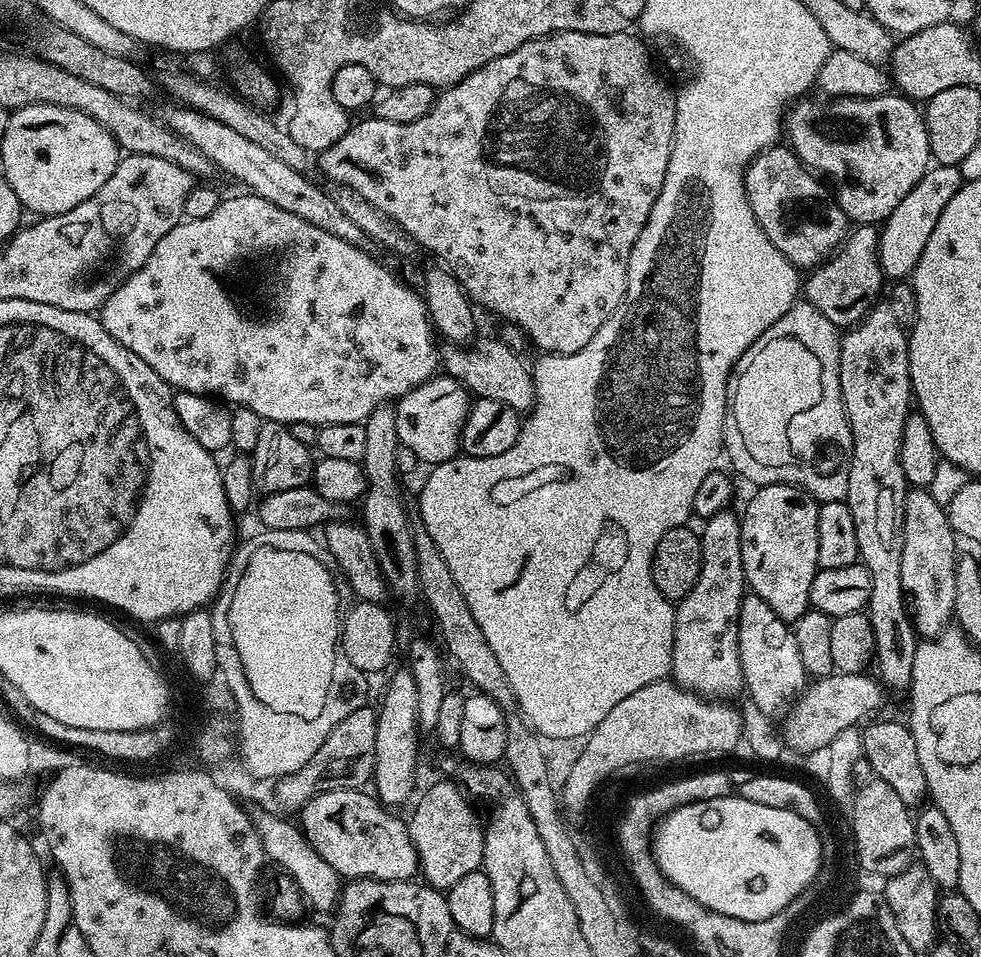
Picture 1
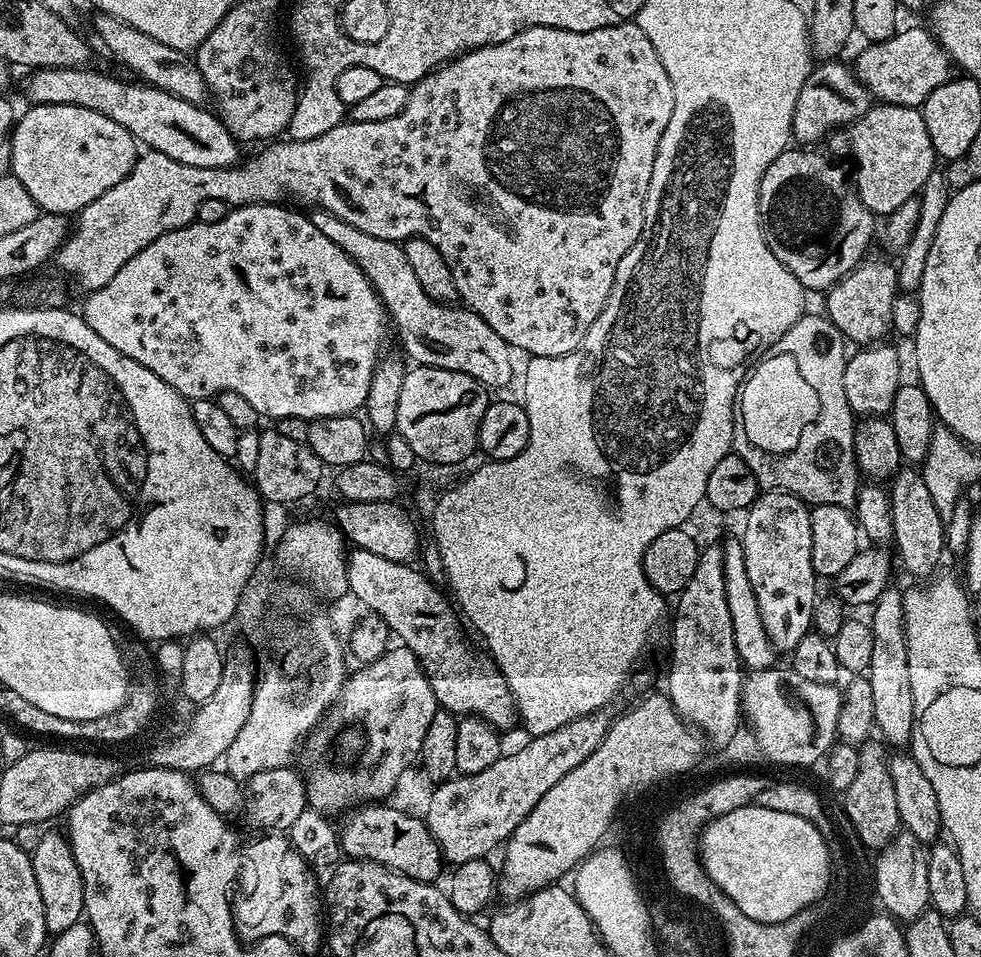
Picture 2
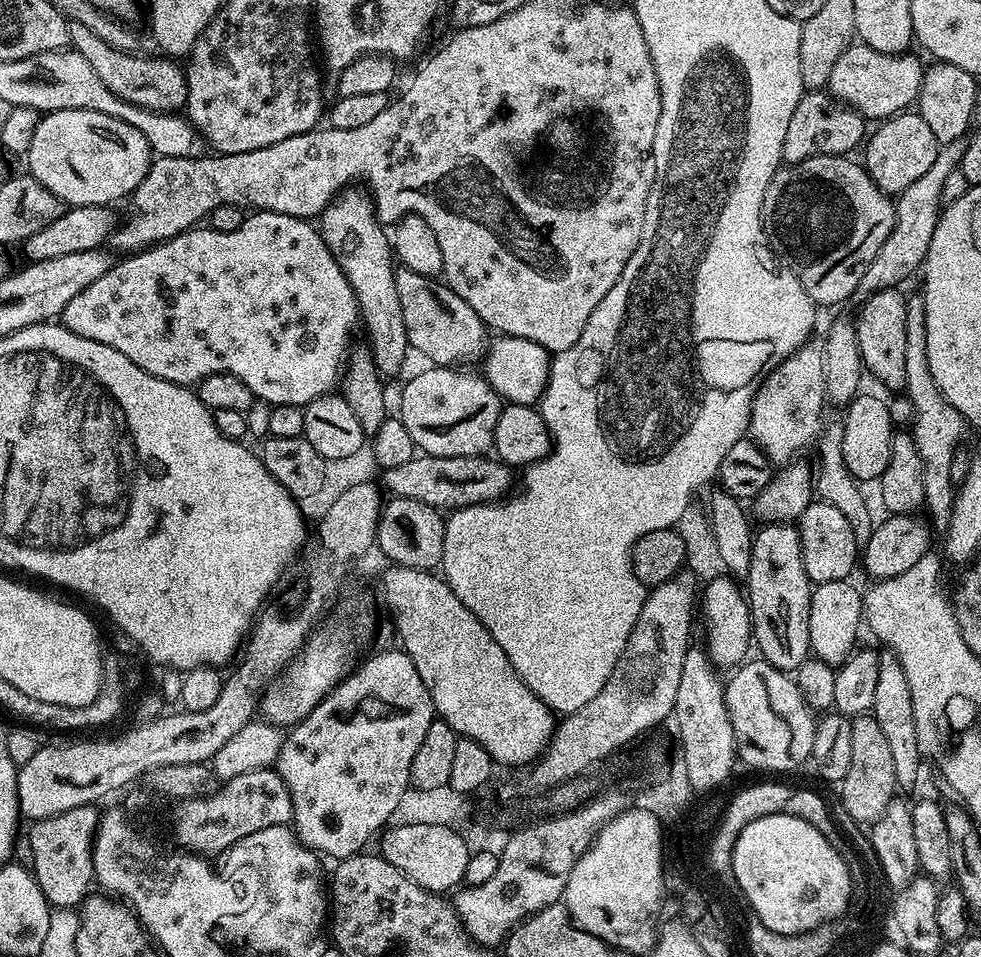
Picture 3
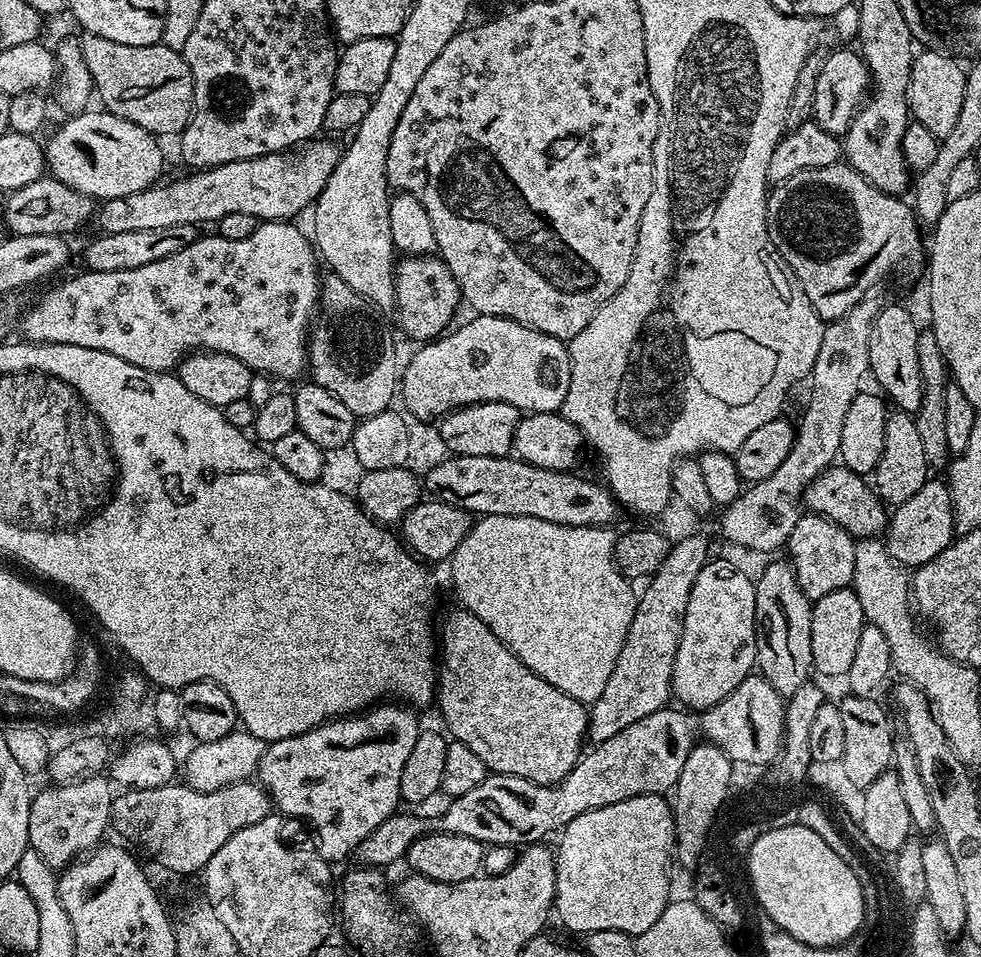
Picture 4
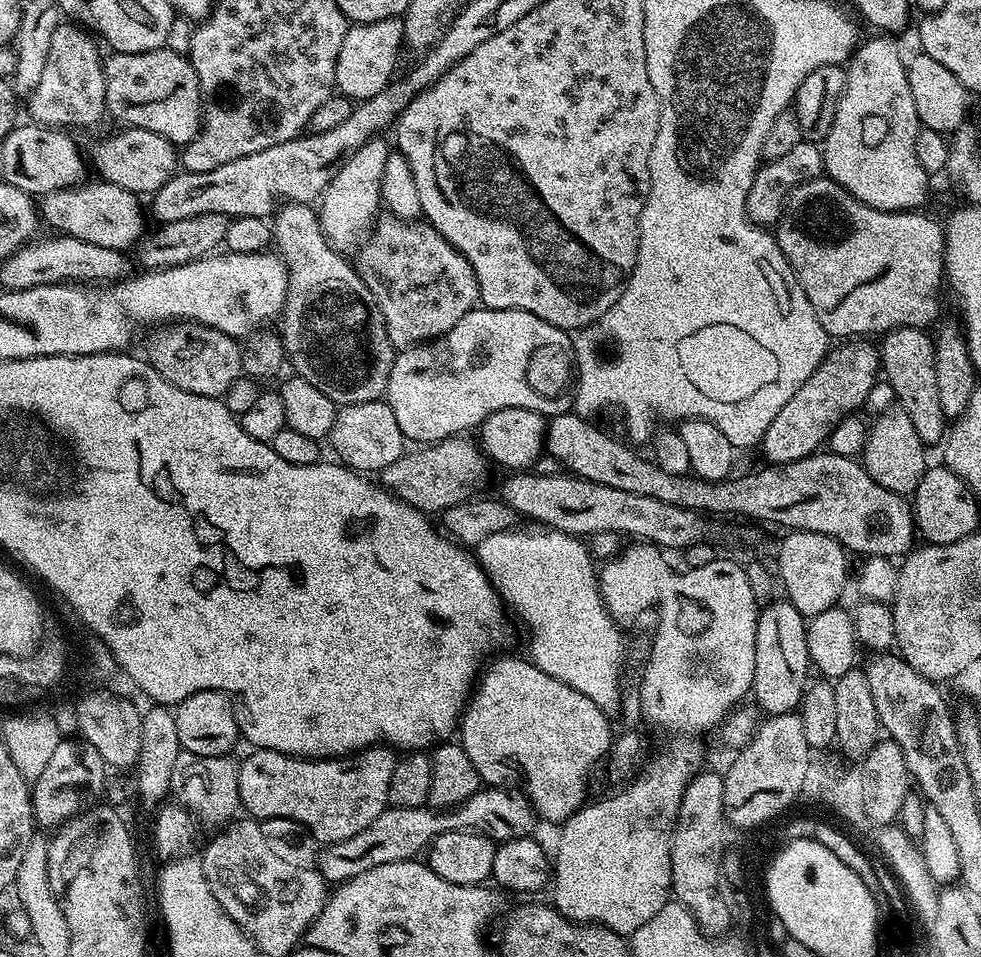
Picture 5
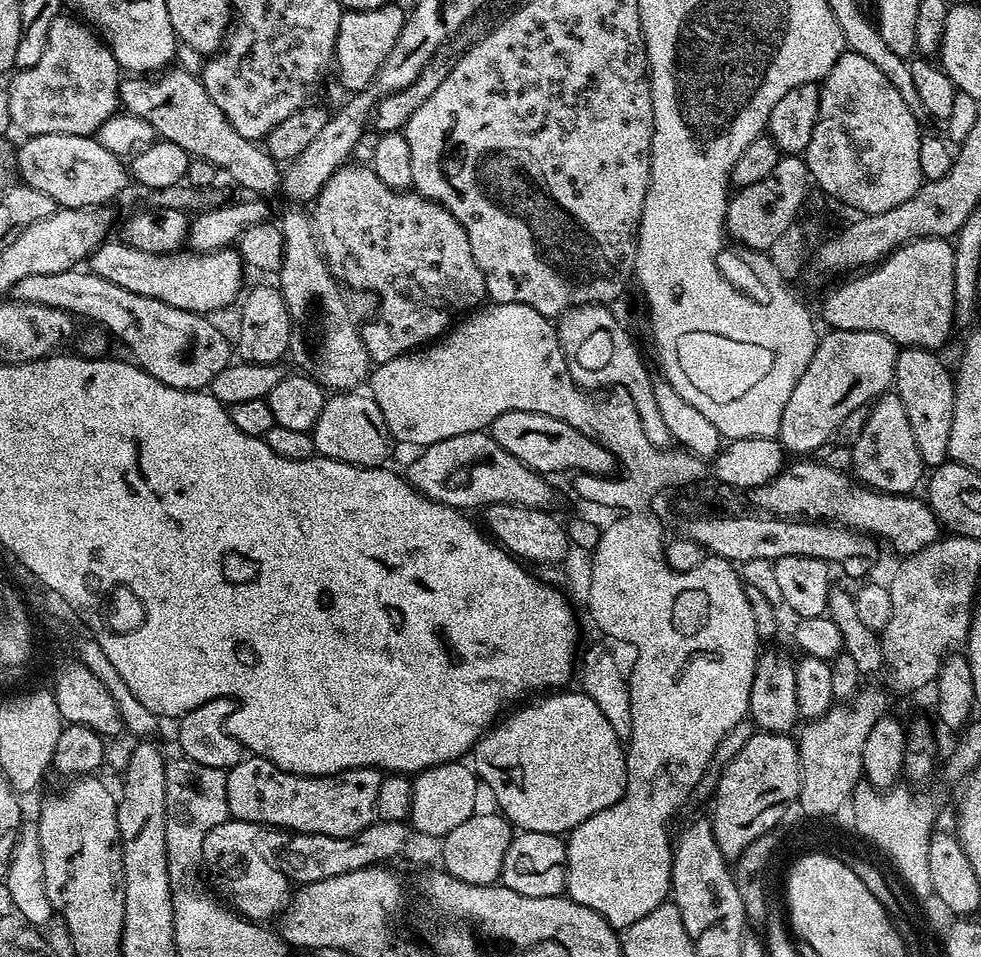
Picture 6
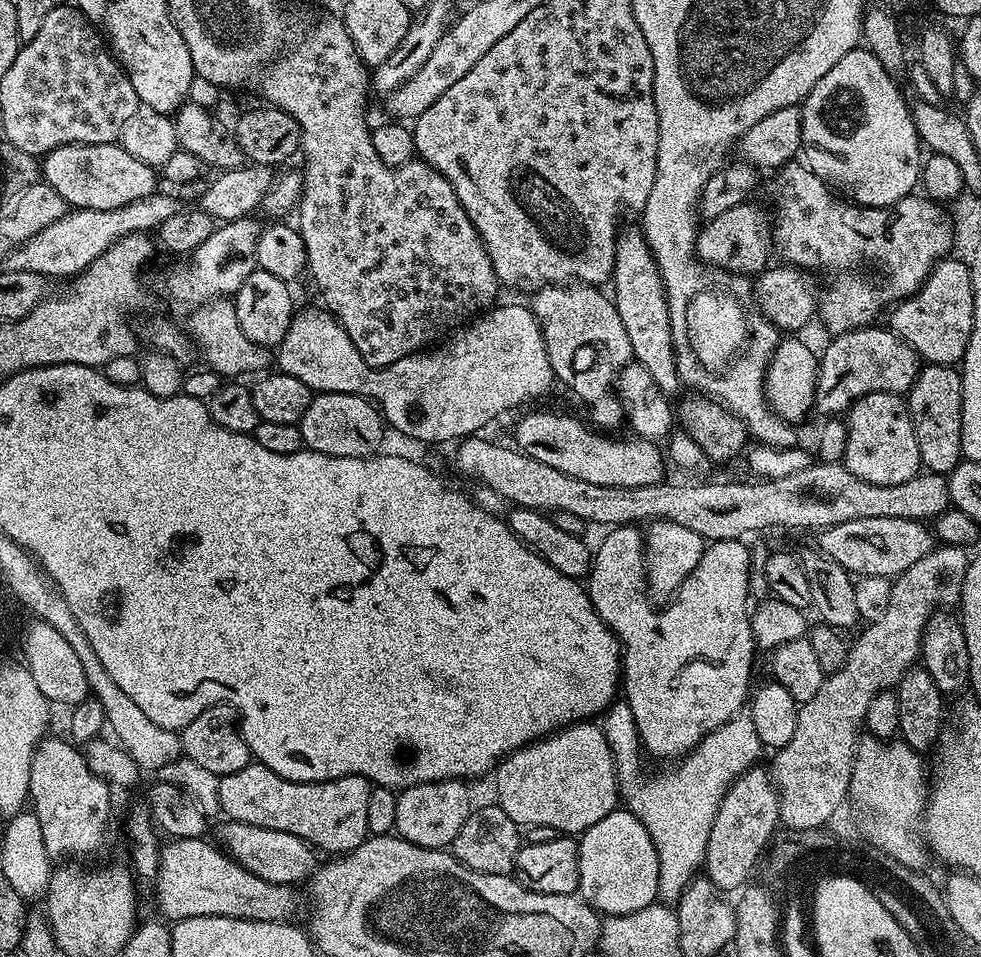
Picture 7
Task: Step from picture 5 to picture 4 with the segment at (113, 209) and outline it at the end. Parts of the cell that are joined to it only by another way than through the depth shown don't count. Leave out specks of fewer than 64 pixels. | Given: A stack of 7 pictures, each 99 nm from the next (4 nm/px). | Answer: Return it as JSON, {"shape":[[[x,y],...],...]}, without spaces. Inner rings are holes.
{"shape":[[[52,175],[38,177],[30,186],[22,186],[18,190],[7,193],[4,204],[4,220],[8,223],[8,232],[14,236],[26,234],[50,234],[67,237],[68,232],[76,232],[84,223],[94,216],[92,197],[66,186]]]}

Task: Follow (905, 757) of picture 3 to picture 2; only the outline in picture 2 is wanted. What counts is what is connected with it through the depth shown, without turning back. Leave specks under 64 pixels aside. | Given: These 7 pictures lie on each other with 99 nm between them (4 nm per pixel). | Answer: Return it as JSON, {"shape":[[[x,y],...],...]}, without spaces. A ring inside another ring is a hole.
{"shape":[[[890,586],[871,605],[870,612],[874,650],[871,651],[866,678],[874,697],[875,731],[885,745],[904,750],[911,745],[914,730],[914,694],[910,694],[910,654],[904,629],[904,592]]]}

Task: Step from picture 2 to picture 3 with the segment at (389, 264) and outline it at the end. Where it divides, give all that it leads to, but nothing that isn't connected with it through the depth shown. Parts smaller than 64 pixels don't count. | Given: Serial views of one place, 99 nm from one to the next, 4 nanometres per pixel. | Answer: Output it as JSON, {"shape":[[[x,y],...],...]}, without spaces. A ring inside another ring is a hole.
{"shape":[[[397,267],[396,285],[398,302],[402,302],[402,322],[406,322],[408,346],[422,350],[436,366],[464,366],[467,360],[479,361],[485,355],[485,324],[447,283],[414,274],[409,268]]]}

